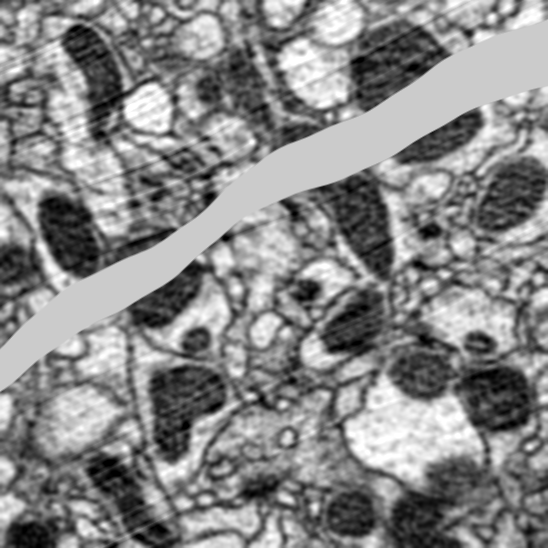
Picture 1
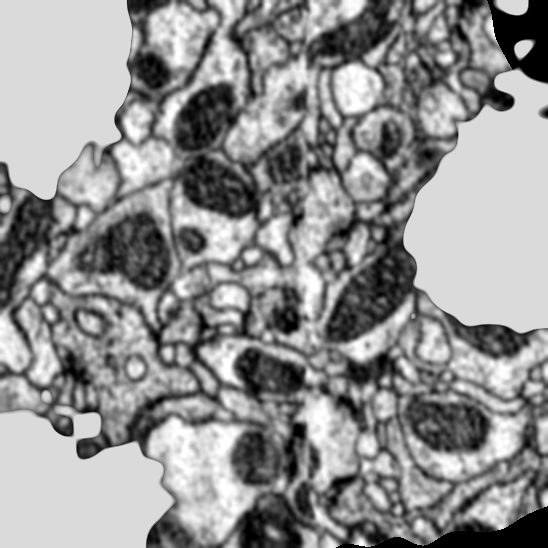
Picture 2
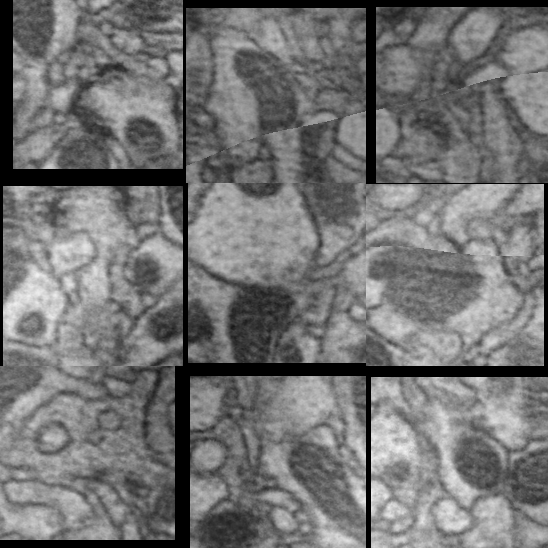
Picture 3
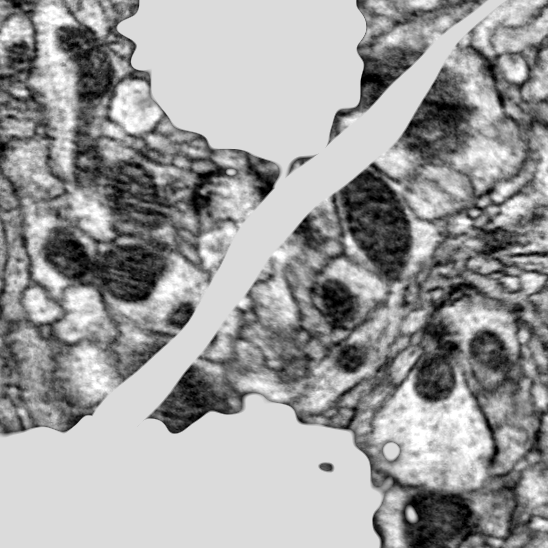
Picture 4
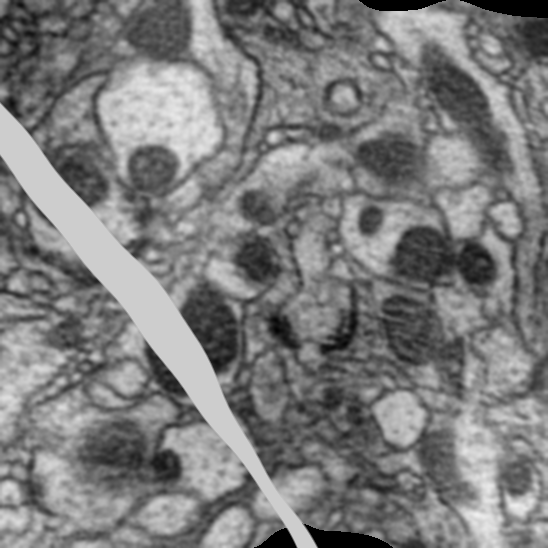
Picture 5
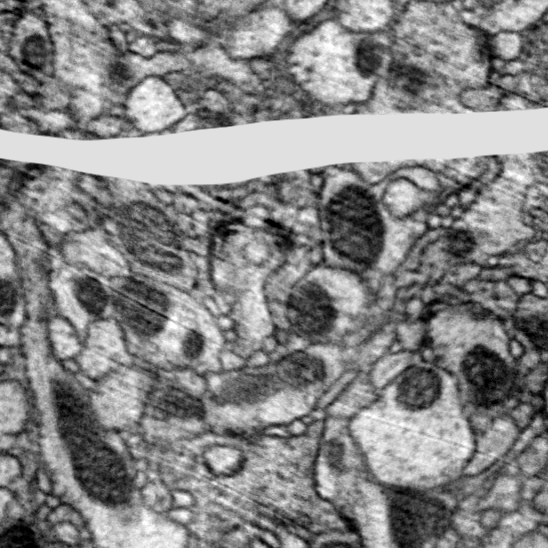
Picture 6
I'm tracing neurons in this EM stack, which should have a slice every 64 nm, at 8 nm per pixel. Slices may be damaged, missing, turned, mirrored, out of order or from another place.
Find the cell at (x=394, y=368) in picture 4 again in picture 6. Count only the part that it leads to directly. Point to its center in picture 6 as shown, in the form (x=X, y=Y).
(x=388, y=367)

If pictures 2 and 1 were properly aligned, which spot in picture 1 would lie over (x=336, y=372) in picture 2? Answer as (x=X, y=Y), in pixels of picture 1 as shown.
(x=416, y=282)

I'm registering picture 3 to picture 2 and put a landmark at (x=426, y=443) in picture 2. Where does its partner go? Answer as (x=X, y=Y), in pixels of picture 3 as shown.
(x=178, y=15)

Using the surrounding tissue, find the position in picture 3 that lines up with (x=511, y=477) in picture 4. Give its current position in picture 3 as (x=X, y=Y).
(x=332, y=268)

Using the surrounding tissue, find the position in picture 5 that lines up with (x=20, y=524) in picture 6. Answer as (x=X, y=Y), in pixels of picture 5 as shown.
(x=539, y=58)

